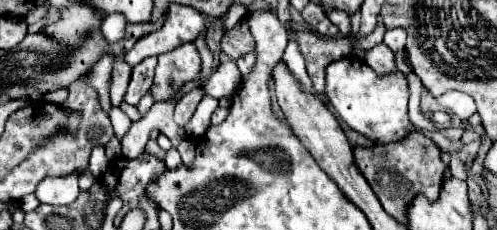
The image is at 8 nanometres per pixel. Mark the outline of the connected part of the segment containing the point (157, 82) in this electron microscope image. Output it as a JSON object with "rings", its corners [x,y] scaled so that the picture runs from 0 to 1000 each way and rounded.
{"rings":[[[364,191],[352,217],[320,243],[308,330],[308,435],[352,443],[364,374],[404,339],[404,252],[392,191]]]}

